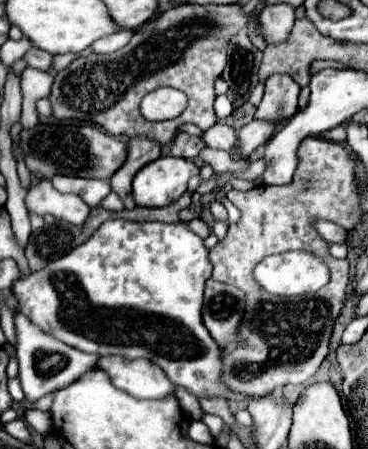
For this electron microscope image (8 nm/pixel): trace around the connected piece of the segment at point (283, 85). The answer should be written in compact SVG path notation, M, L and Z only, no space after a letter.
M273 74L265 80L265 96L257 106L255 118L269 122L285 122L297 112L299 84L285 74Z

